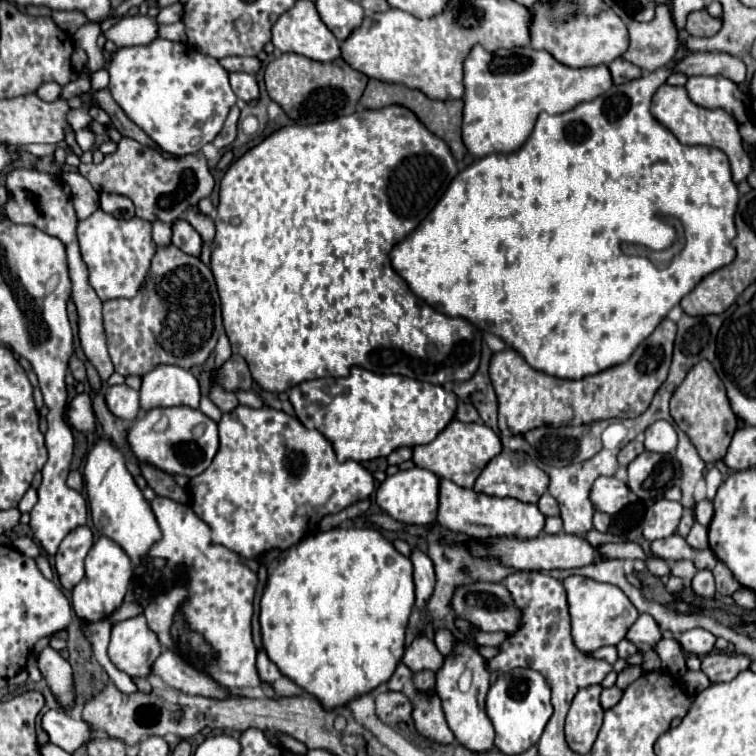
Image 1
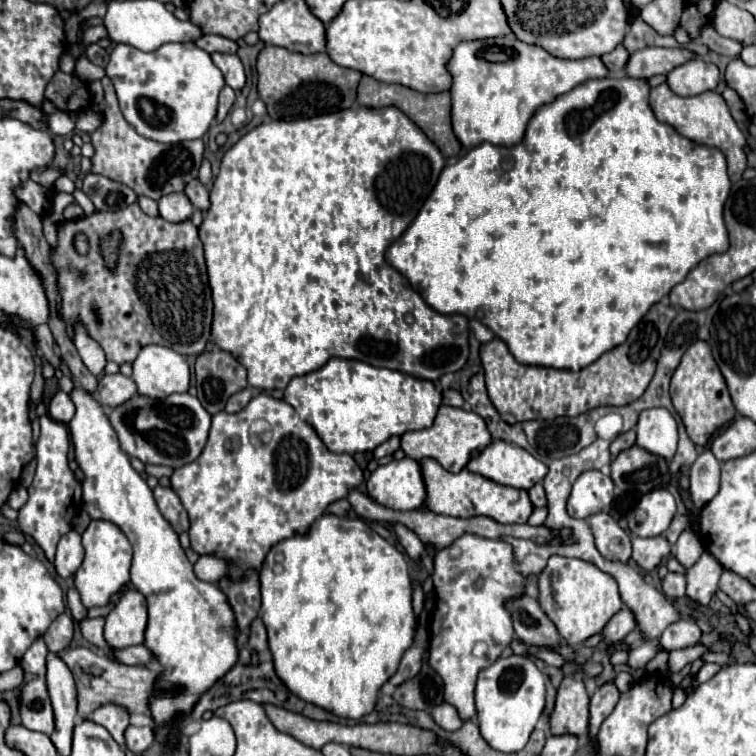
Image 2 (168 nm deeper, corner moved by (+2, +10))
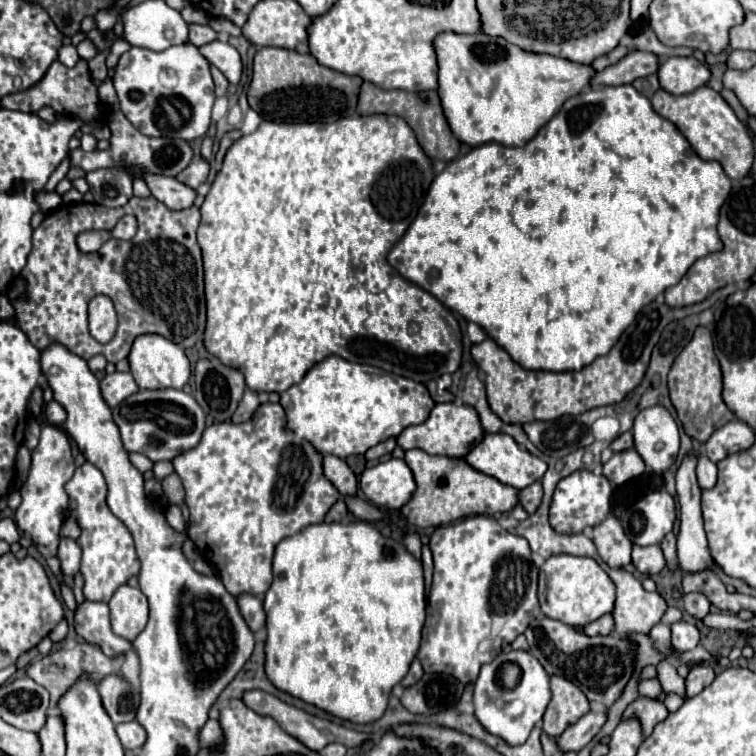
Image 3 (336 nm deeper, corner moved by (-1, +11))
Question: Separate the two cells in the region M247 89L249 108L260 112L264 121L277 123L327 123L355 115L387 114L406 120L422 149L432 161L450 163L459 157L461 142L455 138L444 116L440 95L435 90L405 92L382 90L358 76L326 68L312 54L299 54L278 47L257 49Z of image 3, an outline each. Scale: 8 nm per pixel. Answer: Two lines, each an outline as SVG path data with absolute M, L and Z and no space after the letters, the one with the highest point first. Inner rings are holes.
M278 47L257 49L247 89L249 108L260 112L264 121L277 123L327 123L357 115L363 80L326 68L312 54L299 54Z
M363 81L361 84L357 115L387 114L396 115L406 120L412 128L416 139L422 149L432 161L444 161L450 163L459 157L461 142L455 138L450 125L444 116L440 95L435 90L427 92L405 92L405 90L382 90L371 82Z

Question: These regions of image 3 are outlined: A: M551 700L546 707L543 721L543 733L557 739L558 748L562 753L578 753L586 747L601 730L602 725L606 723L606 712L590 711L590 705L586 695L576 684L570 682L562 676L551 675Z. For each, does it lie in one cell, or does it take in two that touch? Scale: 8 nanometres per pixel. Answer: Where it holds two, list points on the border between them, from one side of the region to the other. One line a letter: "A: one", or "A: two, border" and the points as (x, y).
A: two, border (589, 711), (572, 723), (557, 739)

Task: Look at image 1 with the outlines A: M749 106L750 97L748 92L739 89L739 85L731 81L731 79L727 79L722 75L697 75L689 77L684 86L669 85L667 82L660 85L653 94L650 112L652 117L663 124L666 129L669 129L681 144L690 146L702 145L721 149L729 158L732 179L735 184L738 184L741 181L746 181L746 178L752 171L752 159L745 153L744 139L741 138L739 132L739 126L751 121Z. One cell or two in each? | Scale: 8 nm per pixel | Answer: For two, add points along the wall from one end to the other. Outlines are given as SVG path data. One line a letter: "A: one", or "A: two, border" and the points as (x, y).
A: two, border (684, 86), (688, 96), (695, 103), (706, 108), (722, 108), (726, 110), (738, 126)

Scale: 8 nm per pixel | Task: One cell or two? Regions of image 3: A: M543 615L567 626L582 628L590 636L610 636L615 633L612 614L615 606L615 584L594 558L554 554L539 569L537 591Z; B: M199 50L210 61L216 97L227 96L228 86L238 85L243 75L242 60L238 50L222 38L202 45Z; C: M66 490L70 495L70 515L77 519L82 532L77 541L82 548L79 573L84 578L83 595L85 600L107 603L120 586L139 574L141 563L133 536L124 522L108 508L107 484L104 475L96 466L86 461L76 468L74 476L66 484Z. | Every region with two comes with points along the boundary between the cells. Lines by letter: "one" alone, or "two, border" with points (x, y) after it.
A: two, border (611, 614), (609, 612), (604, 613), (582, 626)
B: two, border (211, 67), (214, 66), (227, 79), (229, 84)
C: one

